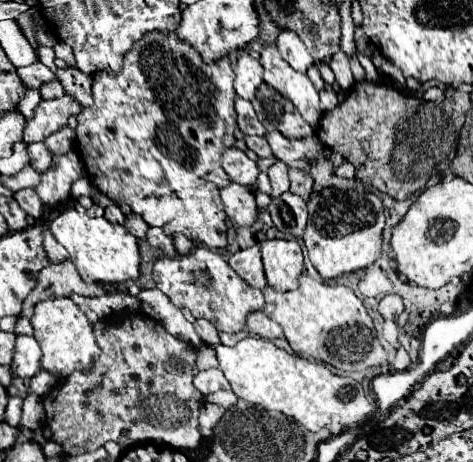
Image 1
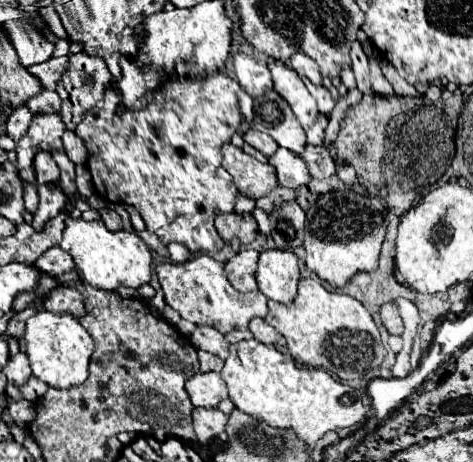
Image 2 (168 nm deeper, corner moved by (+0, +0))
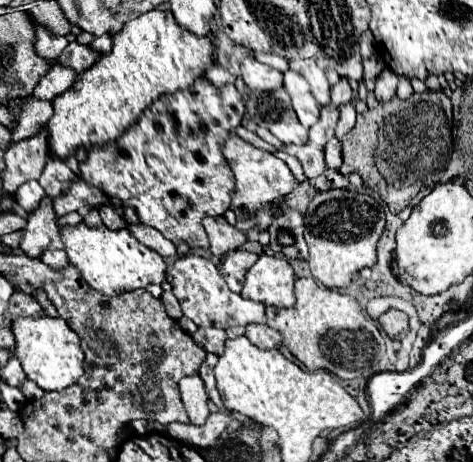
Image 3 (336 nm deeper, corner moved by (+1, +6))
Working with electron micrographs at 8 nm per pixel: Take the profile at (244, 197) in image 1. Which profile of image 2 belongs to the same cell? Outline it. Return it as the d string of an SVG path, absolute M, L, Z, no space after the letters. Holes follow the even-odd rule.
M236 212L220 214L216 216L214 226L226 244L230 244L234 238L240 240L240 244L250 244L258 234L256 220L250 214L248 216L238 216Z

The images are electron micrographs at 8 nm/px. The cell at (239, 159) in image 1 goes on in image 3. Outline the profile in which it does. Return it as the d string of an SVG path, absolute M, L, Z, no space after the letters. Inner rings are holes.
M231 134L221 150L223 150L227 164L231 166L233 174L235 174L235 194L231 200L231 210L237 214L239 220L253 216L261 206L281 200L295 188L293 174L283 160L275 158L273 154L269 154L265 150L255 148L253 144L241 140L237 134Z

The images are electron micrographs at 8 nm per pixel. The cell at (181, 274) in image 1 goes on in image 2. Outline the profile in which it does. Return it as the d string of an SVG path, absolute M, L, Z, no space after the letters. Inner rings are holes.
M194 254L182 264L174 264L174 262L158 264L156 274L164 290L164 300L184 320L212 326L222 334L228 334L232 330L248 330L248 324L252 318L264 318L268 312L266 308L268 300L264 294L260 292L242 294L234 290L224 274L224 264L216 262L208 254Z

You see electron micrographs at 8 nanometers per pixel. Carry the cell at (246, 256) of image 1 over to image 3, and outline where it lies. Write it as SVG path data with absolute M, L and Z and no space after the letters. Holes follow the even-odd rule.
M233 250L225 256L225 260L221 264L221 274L233 292L237 292L237 294L241 292L245 274L257 262L257 258L259 258L257 254L245 252L245 250Z

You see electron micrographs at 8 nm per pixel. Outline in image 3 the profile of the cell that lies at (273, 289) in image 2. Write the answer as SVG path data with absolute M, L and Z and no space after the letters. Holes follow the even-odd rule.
M261 254L247 272L241 296L249 300L259 300L265 306L289 308L295 304L293 282L295 272L287 258Z

